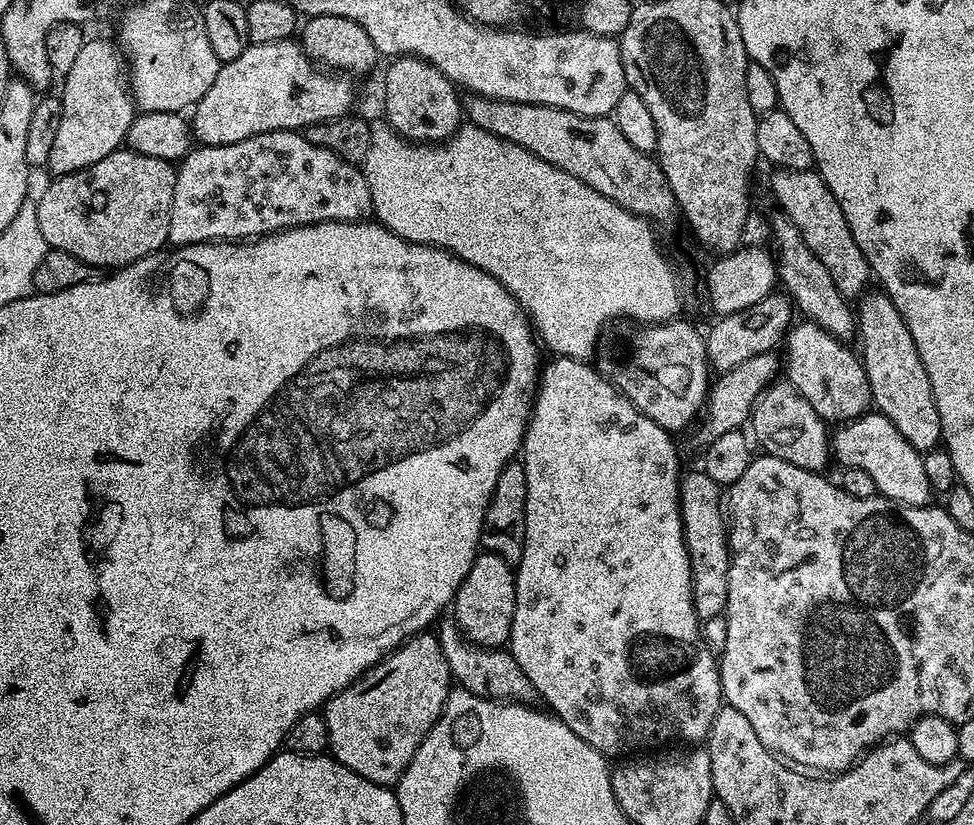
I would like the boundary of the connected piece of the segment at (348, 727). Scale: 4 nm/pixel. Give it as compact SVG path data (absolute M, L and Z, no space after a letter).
M428 630L417 632L323 705L322 715L326 722L332 759L370 782L385 786L395 785L406 766L410 766L418 746L442 714L453 684L452 672L442 654L439 639Z

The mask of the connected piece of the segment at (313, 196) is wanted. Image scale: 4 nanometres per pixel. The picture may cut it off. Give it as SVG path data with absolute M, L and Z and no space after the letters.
M299 131L267 132L246 138L242 142L233 144L209 144L196 146L189 151L176 168L176 181L174 182L174 206L170 210L170 234L168 244L183 246L185 244L207 244L209 242L247 242L258 236L267 236L270 232L283 232L285 228L297 228L318 222L346 222L347 220L367 221L373 215L370 186L366 186L363 171L357 165L346 162L338 154L326 150L322 146L314 146Z

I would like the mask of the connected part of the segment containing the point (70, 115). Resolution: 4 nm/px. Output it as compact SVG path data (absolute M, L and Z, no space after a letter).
M85 39L74 66L70 66L70 70L62 76L64 92L59 93L62 122L50 150L47 171L56 176L67 176L69 172L94 166L94 162L102 162L102 158L117 151L127 141L138 109L132 99L125 68L125 57L113 41L111 44L108 40Z

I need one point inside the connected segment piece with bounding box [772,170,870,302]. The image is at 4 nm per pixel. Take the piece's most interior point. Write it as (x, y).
(804, 197)

